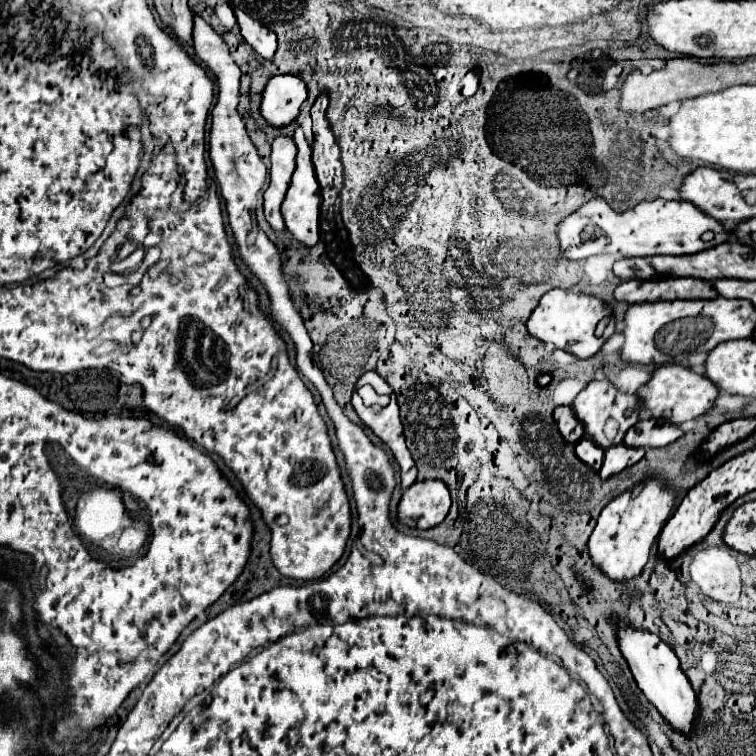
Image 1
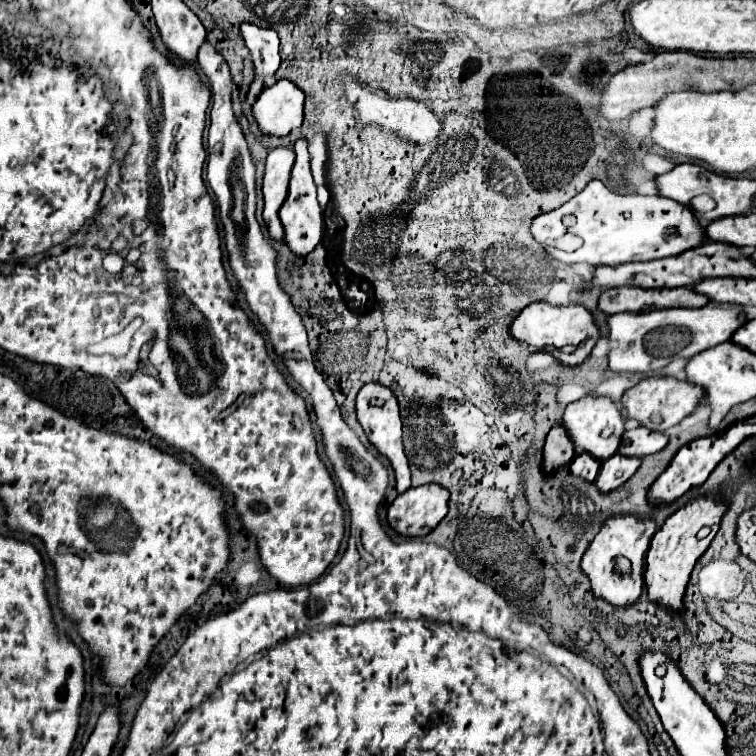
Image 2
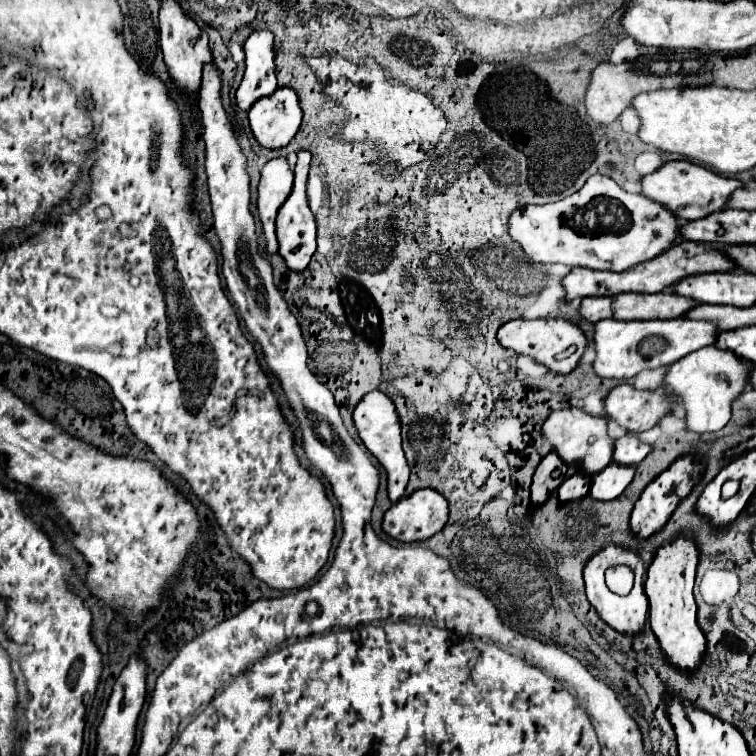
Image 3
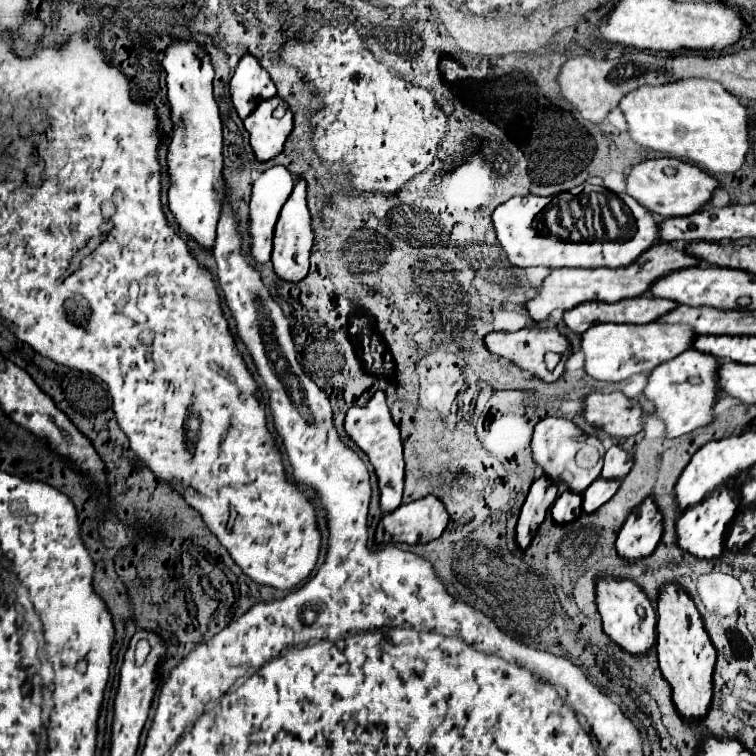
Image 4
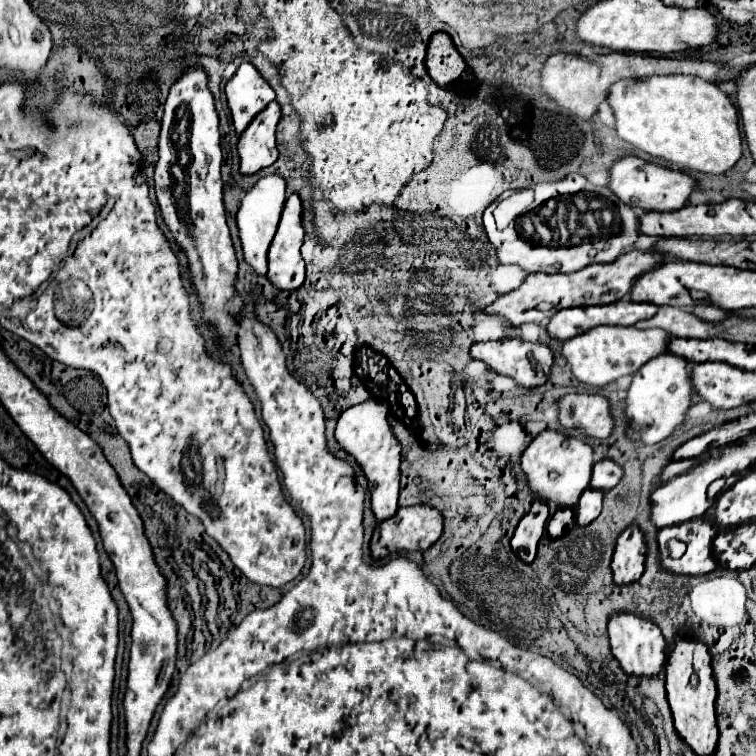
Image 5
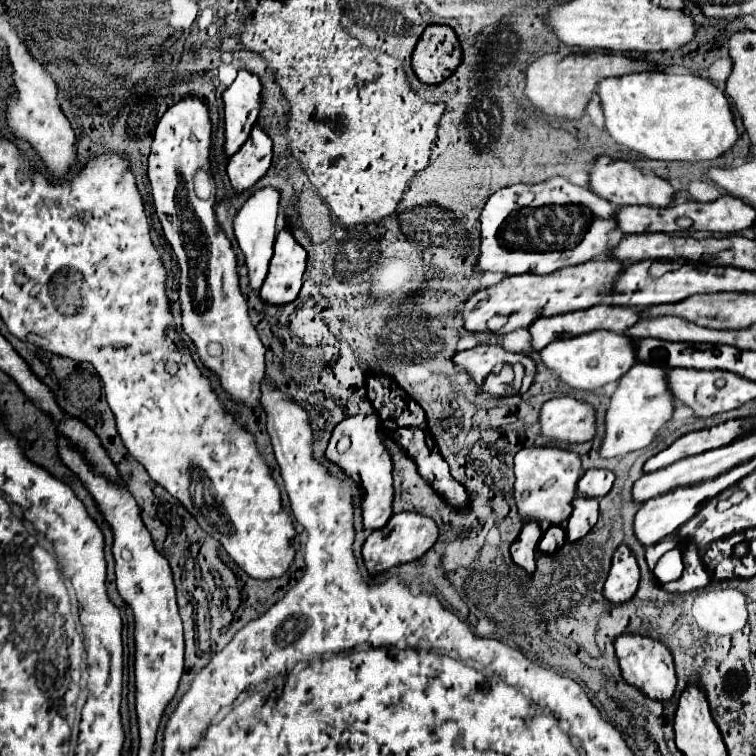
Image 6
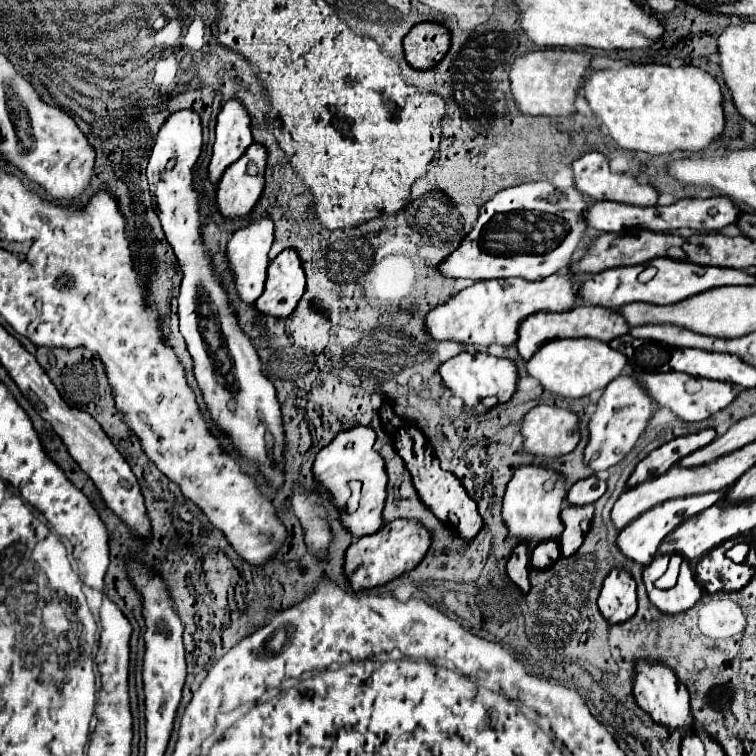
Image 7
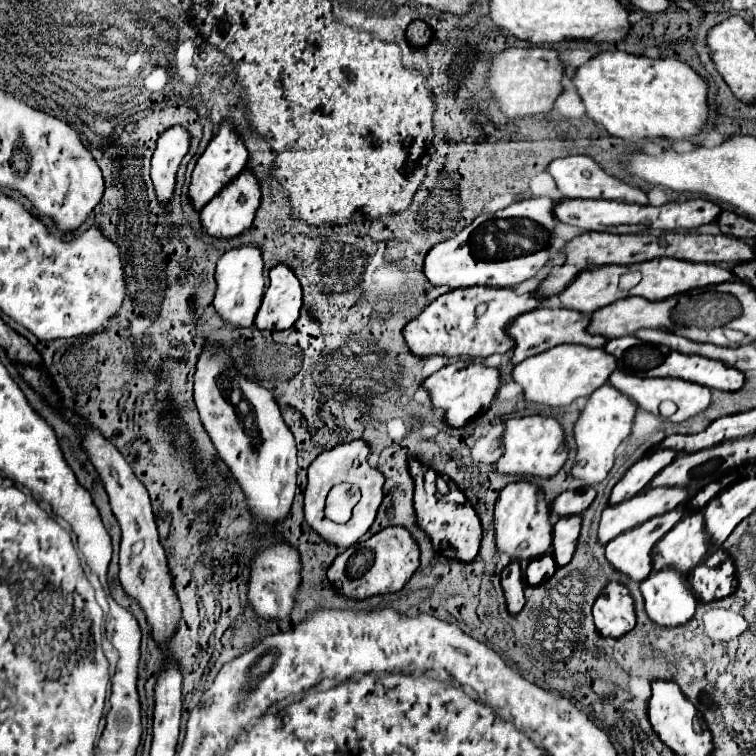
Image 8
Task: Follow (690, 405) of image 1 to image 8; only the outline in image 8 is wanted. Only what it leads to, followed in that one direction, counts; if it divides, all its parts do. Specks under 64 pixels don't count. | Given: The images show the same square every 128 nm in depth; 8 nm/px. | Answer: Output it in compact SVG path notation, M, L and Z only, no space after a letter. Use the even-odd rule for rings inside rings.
M526 416L506 420L502 438L502 456L496 462L498 474L518 474L518 476L538 476L552 478L566 462L568 448L564 448L564 432L554 418Z

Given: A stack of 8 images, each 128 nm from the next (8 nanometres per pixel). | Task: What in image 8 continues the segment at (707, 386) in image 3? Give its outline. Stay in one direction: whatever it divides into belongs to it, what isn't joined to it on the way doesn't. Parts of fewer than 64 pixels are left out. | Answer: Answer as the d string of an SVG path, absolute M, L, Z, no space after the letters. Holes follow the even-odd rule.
M610 384L594 390L588 396L580 418L574 424L574 440L576 440L576 462L572 466L572 476L584 482L584 488L594 486L606 478L614 464L614 452L620 442L630 434L630 426L636 414L636 404L632 404L624 394L616 392Z

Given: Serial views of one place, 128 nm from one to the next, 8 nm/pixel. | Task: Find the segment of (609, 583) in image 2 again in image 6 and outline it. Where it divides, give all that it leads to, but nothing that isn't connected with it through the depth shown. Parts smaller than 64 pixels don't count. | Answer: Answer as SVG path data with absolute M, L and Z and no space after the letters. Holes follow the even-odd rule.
M624 634L614 642L616 648L616 656L620 660L620 668L622 668L622 676L624 680L638 688L646 698L656 700L656 702L670 702L678 690L678 680L676 680L676 672L674 672L674 662L672 662L672 654L668 652L668 648L664 648L662 642L646 638L646 636L632 636L632 634Z

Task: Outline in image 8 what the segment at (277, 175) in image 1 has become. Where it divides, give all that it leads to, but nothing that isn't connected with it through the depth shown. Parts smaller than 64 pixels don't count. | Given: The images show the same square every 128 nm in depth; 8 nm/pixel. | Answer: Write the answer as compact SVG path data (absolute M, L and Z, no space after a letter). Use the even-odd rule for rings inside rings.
M240 246L228 250L216 266L216 296L214 296L214 308L216 314L238 328L250 328L254 324L254 316L262 304L264 294L264 278L262 278L262 252L256 246Z

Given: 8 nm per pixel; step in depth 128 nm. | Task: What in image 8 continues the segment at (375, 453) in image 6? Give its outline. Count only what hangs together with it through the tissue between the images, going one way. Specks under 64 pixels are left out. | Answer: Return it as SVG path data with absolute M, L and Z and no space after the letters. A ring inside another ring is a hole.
M354 440L350 444L342 444L342 446L336 446L332 450L328 450L328 452L322 452L308 468L308 486L306 486L306 492L304 492L306 522L322 540L336 546L338 550L346 550L346 548L354 546L368 532L368 528L374 522L376 510L382 502L384 476L376 468L368 466L368 454L370 454L370 448L362 440ZM342 482L350 484L352 494L360 492L360 500L354 508L354 516L346 524L336 524L336 522L328 520L324 516L324 502L326 502L326 496L328 496L330 488L334 488L336 484L342 484Z

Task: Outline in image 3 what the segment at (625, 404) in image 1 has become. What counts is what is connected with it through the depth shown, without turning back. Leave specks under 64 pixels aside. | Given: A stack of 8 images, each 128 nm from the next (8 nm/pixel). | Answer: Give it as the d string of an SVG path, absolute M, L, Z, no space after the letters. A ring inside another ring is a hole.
M578 408L568 410L556 410L552 412L540 430L542 438L550 442L552 452L556 452L564 464L568 464L570 474L572 472L588 472L588 476L594 476L596 472L604 470L612 462L612 450L614 442L606 434L606 420L594 418Z

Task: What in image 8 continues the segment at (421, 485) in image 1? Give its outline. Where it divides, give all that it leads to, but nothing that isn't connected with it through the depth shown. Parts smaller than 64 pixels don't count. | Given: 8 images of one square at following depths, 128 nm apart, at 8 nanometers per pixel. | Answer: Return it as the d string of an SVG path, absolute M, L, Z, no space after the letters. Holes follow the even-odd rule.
M390 526L342 550L328 568L328 582L332 584L332 588L342 592L344 598L366 600L378 594L390 594L402 590L404 584L416 572L418 560L420 560L420 550L412 540L412 536L408 534L408 530L400 526Z

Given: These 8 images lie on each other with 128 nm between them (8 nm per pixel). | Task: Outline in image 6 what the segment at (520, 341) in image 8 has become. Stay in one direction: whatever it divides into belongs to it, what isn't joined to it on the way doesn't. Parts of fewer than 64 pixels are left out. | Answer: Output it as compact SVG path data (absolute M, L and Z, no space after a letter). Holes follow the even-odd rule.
M598 304L592 306L588 310L576 310L576 312L568 312L568 314L556 314L556 316L544 316L538 318L536 322L530 324L528 332L532 338L532 348L534 350L542 350L544 346L548 346L554 340L560 338L574 338L580 334L588 334L588 332L596 332L596 330L608 330L608 332L616 332L616 334L624 334L630 326L634 326L640 320L638 312L622 308L622 306L610 306L610 304Z

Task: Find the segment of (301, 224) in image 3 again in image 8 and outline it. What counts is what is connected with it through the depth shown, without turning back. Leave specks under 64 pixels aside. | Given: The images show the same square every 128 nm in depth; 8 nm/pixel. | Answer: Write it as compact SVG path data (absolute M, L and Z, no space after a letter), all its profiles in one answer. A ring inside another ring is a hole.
M274 266L270 270L270 286L264 294L262 306L254 318L258 330L288 330L298 320L302 308L302 288L288 266Z

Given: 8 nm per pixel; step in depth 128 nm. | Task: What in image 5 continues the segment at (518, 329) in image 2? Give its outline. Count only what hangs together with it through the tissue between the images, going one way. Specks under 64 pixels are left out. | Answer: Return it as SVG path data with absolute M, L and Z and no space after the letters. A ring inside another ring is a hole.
M502 338L498 342L478 342L470 348L470 356L474 360L482 360L488 370L500 374L500 376L508 376L512 378L518 386L524 386L524 388L536 388L540 384L544 384L550 376L550 368L552 368L552 352L550 348L542 346L542 344L536 344L536 342L522 342L520 338ZM534 360L536 368L530 366L530 362Z

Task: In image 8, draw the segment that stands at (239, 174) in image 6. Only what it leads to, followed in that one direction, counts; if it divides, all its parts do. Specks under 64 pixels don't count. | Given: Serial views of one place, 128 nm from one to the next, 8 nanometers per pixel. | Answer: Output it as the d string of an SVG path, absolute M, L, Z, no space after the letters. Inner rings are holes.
M242 172L240 176L236 176L216 198L212 198L204 210L200 212L200 220L202 220L202 230L218 240L230 240L236 238L240 234L244 234L254 220L254 212L260 206L260 186L256 182L256 178L252 176L252 172Z

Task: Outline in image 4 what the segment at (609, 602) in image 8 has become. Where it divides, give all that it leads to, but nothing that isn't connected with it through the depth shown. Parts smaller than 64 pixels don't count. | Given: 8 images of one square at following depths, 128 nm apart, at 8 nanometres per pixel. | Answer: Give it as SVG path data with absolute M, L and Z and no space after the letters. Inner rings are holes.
M648 498L624 522L616 540L618 556L624 560L642 560L656 548L660 534L662 516L658 514L654 500Z

